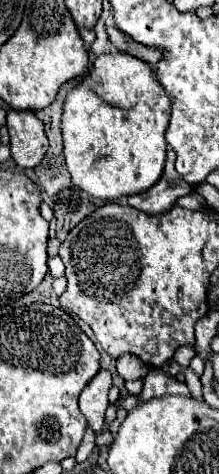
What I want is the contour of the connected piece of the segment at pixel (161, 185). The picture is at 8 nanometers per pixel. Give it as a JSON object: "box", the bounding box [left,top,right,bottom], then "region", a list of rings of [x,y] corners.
{"box":[128,148,192,214],"region":[[[168,148],[164,174],[160,176],[160,180],[150,190],[128,198],[128,204],[132,208],[142,210],[146,214],[162,214],[176,204],[176,198],[192,192],[192,186],[188,186],[188,182],[184,182],[180,178],[180,174],[176,174],[174,160],[176,160],[176,154],[172,148]]]}

